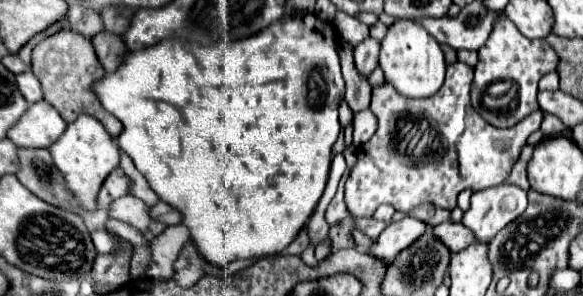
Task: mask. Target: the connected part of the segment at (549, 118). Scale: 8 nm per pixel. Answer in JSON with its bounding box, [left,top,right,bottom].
[541,113,565,135]

